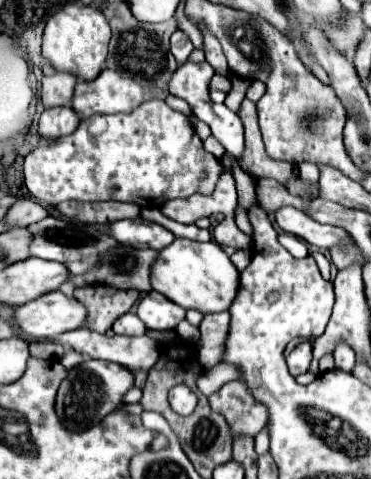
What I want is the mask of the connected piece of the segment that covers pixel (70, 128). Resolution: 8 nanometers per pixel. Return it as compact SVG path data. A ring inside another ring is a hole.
M71 107L45 109L39 119L39 135L45 139L59 139L71 135L79 125L79 115Z

